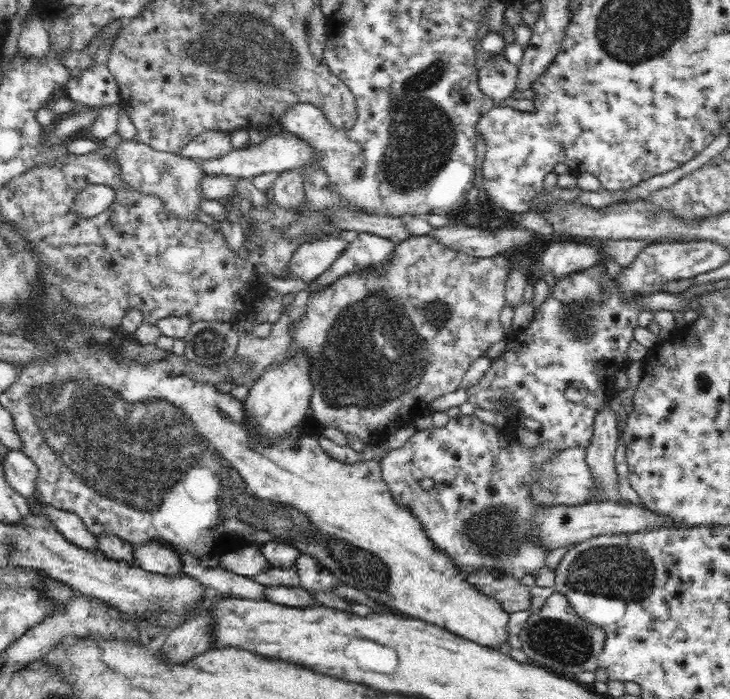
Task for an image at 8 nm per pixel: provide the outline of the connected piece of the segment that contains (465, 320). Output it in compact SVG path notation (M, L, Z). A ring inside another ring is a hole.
M435 233L426 235L412 235L408 240L399 243L396 258L384 272L384 276L370 272L366 275L348 275L338 280L335 284L318 288L310 293L307 302L307 313L300 322L291 323L291 335L293 344L290 351L297 346L305 348L312 357L312 382L314 392L311 400L311 409L314 418L323 427L333 427L341 430L346 435L357 436L358 440L368 446L368 444L380 445L386 441L386 437L394 430L413 424L414 420L430 414L431 405L436 398L444 396L448 392L456 392L464 374L470 370L470 366L482 358L488 356L490 348L504 339L504 325L499 319L502 309L505 307L504 291L506 280L510 276L511 269L505 262L502 255L494 257L476 257L468 254L465 250L460 250L454 246L448 246L442 242Z

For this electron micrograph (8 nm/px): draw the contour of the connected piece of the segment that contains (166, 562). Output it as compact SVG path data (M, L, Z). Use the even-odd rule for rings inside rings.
M146 540L132 544L132 558L144 570L175 574L181 572L180 557L177 548L161 540Z

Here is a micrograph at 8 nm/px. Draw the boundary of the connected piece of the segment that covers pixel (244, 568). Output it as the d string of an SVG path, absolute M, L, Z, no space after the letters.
M261 545L238 549L236 552L221 556L220 560L220 564L228 570L249 577L262 574L272 566L261 549Z

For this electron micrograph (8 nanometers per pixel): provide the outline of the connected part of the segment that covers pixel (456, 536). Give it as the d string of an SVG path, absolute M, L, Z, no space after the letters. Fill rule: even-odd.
M460 414L458 416L458 418L449 418L448 424L446 424L446 426L444 426L444 428L432 427L432 428L426 428L426 429L416 431L414 433L414 436L411 438L411 440L408 443L406 443L404 446L401 446L398 450L393 450L392 452L389 452L383 458L383 475L384 475L384 480L388 483L388 486L390 487L390 490L392 491L392 494L394 495L394 498L402 506L407 506L412 511L412 514L415 514L416 516L418 516L418 518L420 518L420 520L422 521L422 524L425 526L425 529L428 531L430 538L432 538L432 540L444 552L446 552L446 554L449 554L457 562L457 564L459 564L460 567L462 567L463 565L475 565L477 568L483 568L484 570L490 570L490 568L493 568L495 566L495 568L497 568L498 570L500 570L500 568L501 568L502 570L505 570L506 572L509 572L510 574L516 575L516 578L522 578L525 574L528 574L528 573L530 573L532 575L538 574L538 570L540 570L540 568L542 568L542 566L545 565L544 560L545 560L545 557L547 556L547 552L544 551L544 549L540 549L540 547L532 547L532 545L528 545L528 543L526 543L526 538L528 538L528 518L530 518L530 512L532 512L532 510L534 510L534 508L536 507L536 506L532 505L532 503L530 503L530 501L528 501L528 487L526 487L526 478L530 474L530 468L532 468L532 466L534 466L534 464L536 464L536 462L542 462L542 460L546 460L546 458L548 458L548 456L551 453L556 453L556 452L549 451L548 449L542 447L540 444L535 446L533 449L529 449L526 447L522 447L522 445L520 445L519 442L514 443L512 440L508 440L508 436L500 436L500 438L498 438L498 430L496 430L496 428L494 428L494 426L487 425L483 421L480 421L480 419L477 419L474 415L463 416ZM424 477L430 477L435 482L435 486L430 492L425 492L420 488L420 480L422 480L422 478L424 478Z

